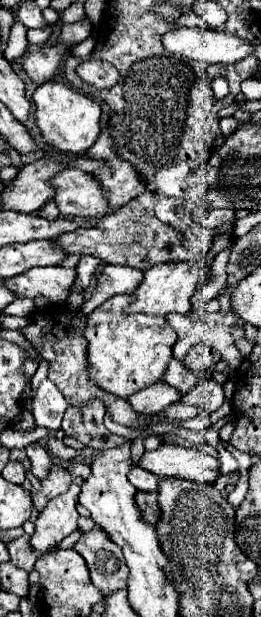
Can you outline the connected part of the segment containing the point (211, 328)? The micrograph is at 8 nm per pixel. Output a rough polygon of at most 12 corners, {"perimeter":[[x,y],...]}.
{"perimeter":[[234,312],[168,314],[176,330],[174,358],[190,346],[208,344],[236,370],[242,362],[234,346]]}

